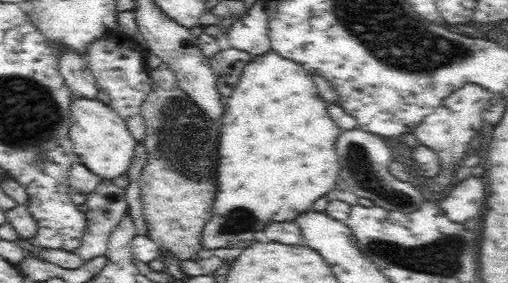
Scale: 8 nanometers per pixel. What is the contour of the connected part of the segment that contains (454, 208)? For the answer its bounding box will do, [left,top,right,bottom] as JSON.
[437,178,486,223]

